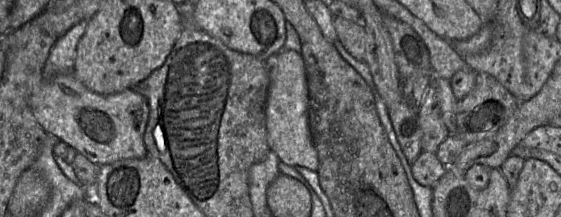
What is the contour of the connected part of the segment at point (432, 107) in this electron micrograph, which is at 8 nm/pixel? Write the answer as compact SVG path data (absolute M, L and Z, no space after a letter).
M429 86L418 111L418 119L422 130L422 152L435 154L439 145L449 136L449 131L442 119L435 86Z

